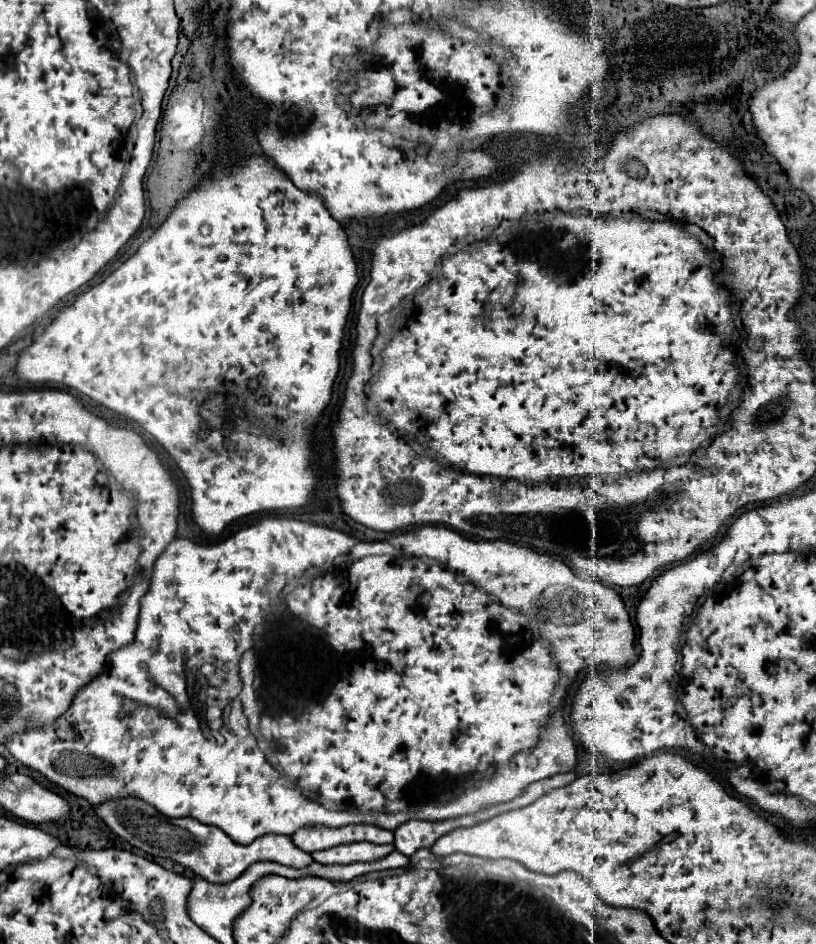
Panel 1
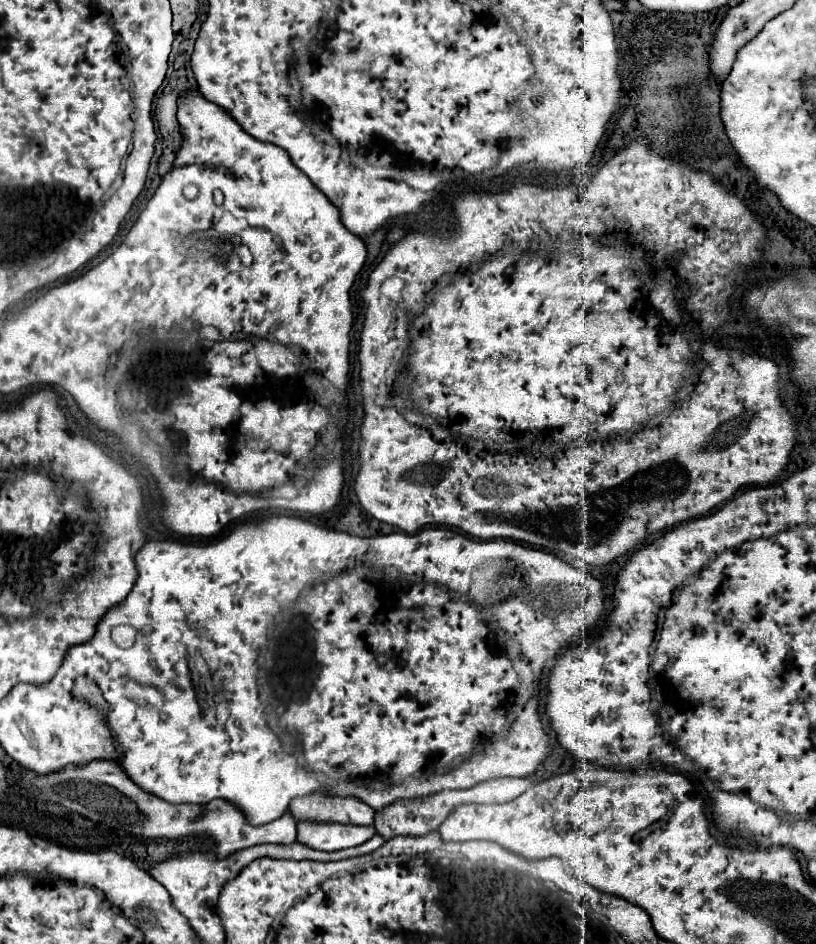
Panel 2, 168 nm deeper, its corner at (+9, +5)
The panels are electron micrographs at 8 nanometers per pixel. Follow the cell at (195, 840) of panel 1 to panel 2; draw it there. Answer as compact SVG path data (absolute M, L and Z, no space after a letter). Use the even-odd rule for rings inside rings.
M91 760L85 766L69 764L61 772L37 774L23 770L17 778L17 788L27 800L59 804L67 810L79 812L93 822L111 822L123 828L127 834L139 834L145 838L185 838L195 834L207 834L215 840L215 852L219 858L233 854L235 850L257 844L287 844L295 842L295 818L283 814L271 824L251 826L245 814L227 800L211 800L209 804L171 804L155 794L141 790L115 760ZM259 828L259 832L255 832Z

